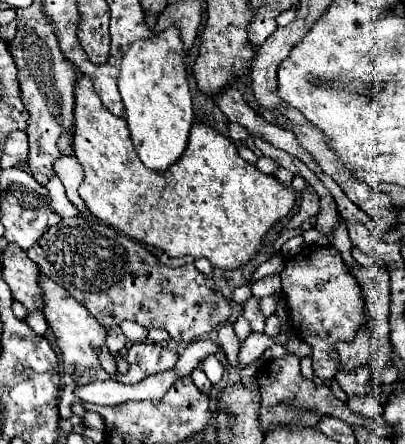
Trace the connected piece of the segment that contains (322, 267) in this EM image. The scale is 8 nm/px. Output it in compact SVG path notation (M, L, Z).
M310 246L286 260L280 272L282 292L290 308L290 324L298 336L312 348L312 368L322 380L334 380L338 372L338 354L334 344L338 340L352 342L356 332L368 324L368 302L360 284L348 272L340 252L334 246Z

